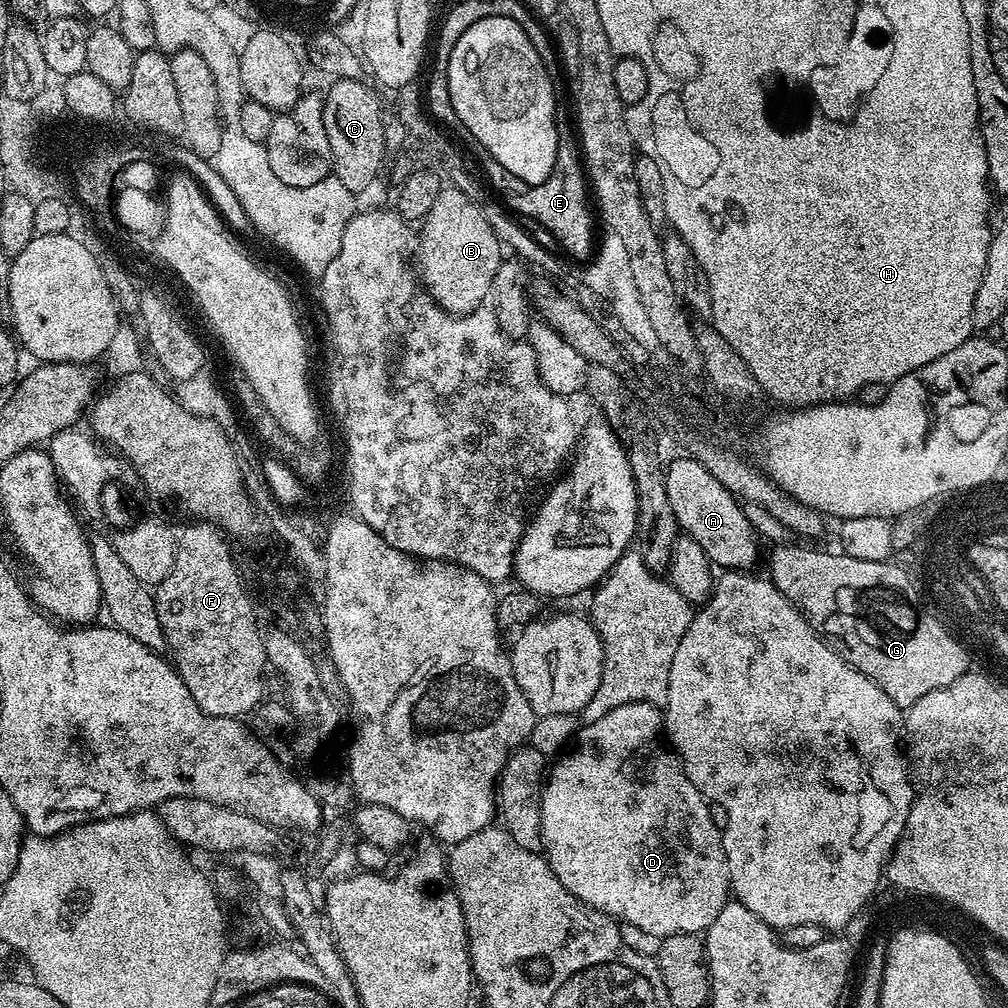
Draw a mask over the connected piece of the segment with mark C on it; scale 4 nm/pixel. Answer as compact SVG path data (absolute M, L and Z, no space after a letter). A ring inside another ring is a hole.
M336 78L331 83L328 93L322 96L326 138L330 138L332 155L331 175L336 176L346 190L360 194L363 188L371 186L386 155L382 138L382 107L363 79Z

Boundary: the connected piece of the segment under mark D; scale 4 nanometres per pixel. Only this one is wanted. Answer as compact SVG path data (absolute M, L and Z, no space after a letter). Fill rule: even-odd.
M630 702L626 706L614 706L610 714L602 714L598 722L584 724L581 729L576 736L576 745L568 753L565 751L555 761L557 764L553 768L551 765L540 789L540 817L542 818L540 842L542 855L547 860L550 870L554 870L558 882L562 882L562 886L566 886L566 890L578 897L583 904L603 912L606 916L611 916L617 922L638 926L638 930L646 930L646 934L663 938L687 932L697 934L707 932L714 918L722 914L722 906L730 899L730 870L724 853L722 828L718 820L716 824L715 818L712 817L713 809L709 801L704 799L703 794L694 786L694 782L690 782L679 759L666 747L662 739L661 709L657 705L646 702Z

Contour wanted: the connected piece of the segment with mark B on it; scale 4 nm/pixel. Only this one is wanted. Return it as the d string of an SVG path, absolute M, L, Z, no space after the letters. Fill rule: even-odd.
M451 186L441 187L438 198L434 198L434 204L430 206L430 212L424 216L422 227L424 227L424 276L422 272L422 283L424 290L429 292L436 303L442 305L448 312L452 312L456 316L465 316L467 312L473 312L475 308L481 307L488 300L488 291L494 282L494 274L498 274L498 266L502 262L502 245L500 240L495 236L494 230L491 229L490 222L485 216L485 209L475 204L476 201L471 195L460 192L459 189Z

